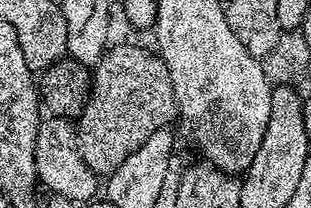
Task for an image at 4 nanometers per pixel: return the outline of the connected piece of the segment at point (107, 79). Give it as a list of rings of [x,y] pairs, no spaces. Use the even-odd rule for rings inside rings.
[[[129,43],[113,45],[92,68],[93,88],[76,128],[79,151],[98,177],[114,175],[151,133],[169,127],[172,119],[178,118],[171,73],[160,55],[149,51]]]

